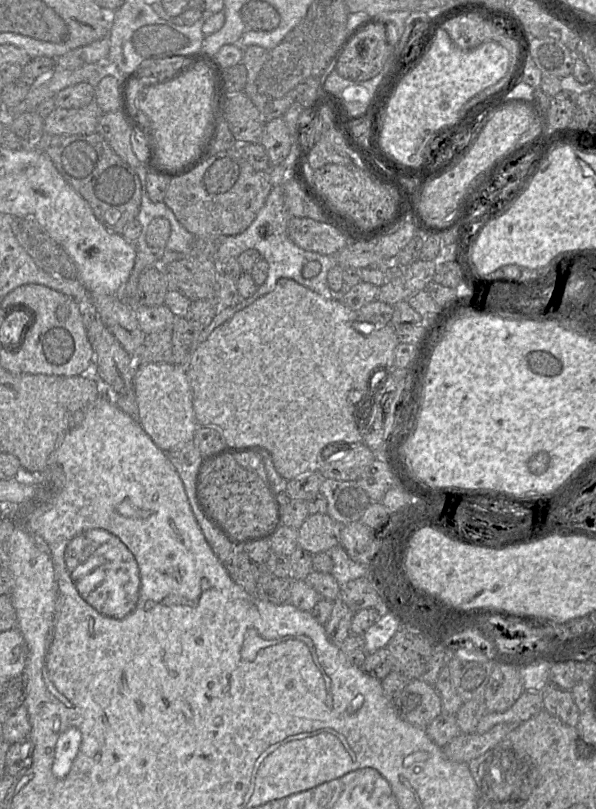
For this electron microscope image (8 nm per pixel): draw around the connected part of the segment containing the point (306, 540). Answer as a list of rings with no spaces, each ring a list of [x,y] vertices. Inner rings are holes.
[[[327,513],[309,515],[297,529],[298,547],[311,555],[340,545],[341,527]]]

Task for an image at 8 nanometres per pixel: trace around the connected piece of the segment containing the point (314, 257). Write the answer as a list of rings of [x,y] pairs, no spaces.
[[[283,184],[276,185],[276,186],[273,186],[264,206],[260,209],[260,211],[258,212],[252,224],[245,231],[237,235],[221,237],[219,240],[199,240],[199,241],[217,241],[216,251],[214,252],[214,261],[219,266],[224,264],[230,259],[237,259],[241,253],[249,249],[257,250],[260,253],[261,258],[266,260],[268,263],[268,275],[267,275],[265,282],[257,288],[257,290],[251,297],[244,298],[237,305],[233,307],[220,307],[218,312],[212,319],[211,323],[200,332],[198,336],[199,343],[206,340],[207,337],[214,331],[214,329],[216,329],[218,326],[224,324],[226,321],[231,319],[237,312],[247,307],[248,305],[252,304],[261,296],[271,292],[276,287],[277,282],[282,278],[292,279],[296,281],[297,283],[326,297],[327,299],[336,299],[337,301],[343,300],[343,291],[333,291],[329,287],[328,282],[327,282],[327,275],[328,275],[329,270],[332,267],[334,267],[336,264],[338,264],[336,262],[336,257],[320,254],[320,253],[313,252],[313,251],[306,251],[300,248],[299,246],[297,246],[288,236],[288,224],[289,224],[290,217],[291,216],[285,209]]]

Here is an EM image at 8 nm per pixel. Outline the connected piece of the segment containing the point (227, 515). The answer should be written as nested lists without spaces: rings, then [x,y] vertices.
[[[234,455],[204,459],[198,474],[197,496],[207,516],[230,540],[256,540],[267,535],[275,522],[274,492],[269,480],[243,468]]]

